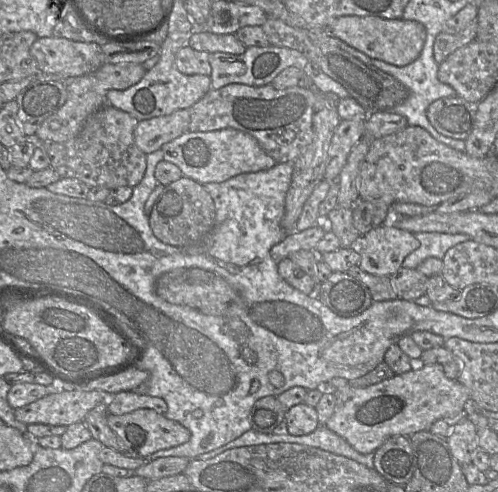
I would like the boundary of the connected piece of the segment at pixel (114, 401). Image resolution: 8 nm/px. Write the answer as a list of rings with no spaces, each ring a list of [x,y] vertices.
[[[133,390],[121,391],[107,398],[109,414],[122,415],[141,408],[152,409],[164,415],[167,403],[162,398],[139,394]]]

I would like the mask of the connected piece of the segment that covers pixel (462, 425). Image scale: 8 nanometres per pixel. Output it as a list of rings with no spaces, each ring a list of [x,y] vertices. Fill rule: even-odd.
[[[467,418],[455,424],[446,437],[454,458],[460,465],[471,463],[472,452],[478,447],[477,428]]]

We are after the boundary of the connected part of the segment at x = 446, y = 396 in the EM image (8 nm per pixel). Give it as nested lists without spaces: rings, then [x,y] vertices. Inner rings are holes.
[[[415,361],[414,369],[394,375],[379,383],[367,387],[338,388],[334,392],[335,409],[325,426],[344,438],[356,451],[361,454],[375,452],[387,439],[392,436],[410,436],[419,431],[428,431],[431,425],[440,419],[457,415],[469,404],[472,404],[468,389],[457,379],[445,376],[440,364],[425,365]]]

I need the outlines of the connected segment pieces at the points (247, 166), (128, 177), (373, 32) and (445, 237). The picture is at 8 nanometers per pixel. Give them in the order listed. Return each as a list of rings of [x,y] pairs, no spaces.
[[[234,128],[207,132],[185,132],[161,147],[165,161],[178,166],[183,175],[200,184],[224,182],[234,176],[268,170],[277,162],[250,134]]]
[[[109,104],[104,105],[86,119],[75,138],[64,144],[65,163],[54,169],[60,178],[77,178],[89,187],[134,188],[143,179],[146,170],[146,154],[137,147],[133,137],[138,122],[131,114]]]
[[[341,16],[329,25],[328,30],[333,36],[363,52],[369,58],[399,67],[406,66],[419,57],[427,36],[426,28],[420,22],[376,16]]]
[[[420,232],[413,234],[420,242],[420,246],[403,261],[402,266],[409,269],[416,269],[419,264],[429,257],[443,259],[451,247],[471,239],[469,235],[462,233]]]

